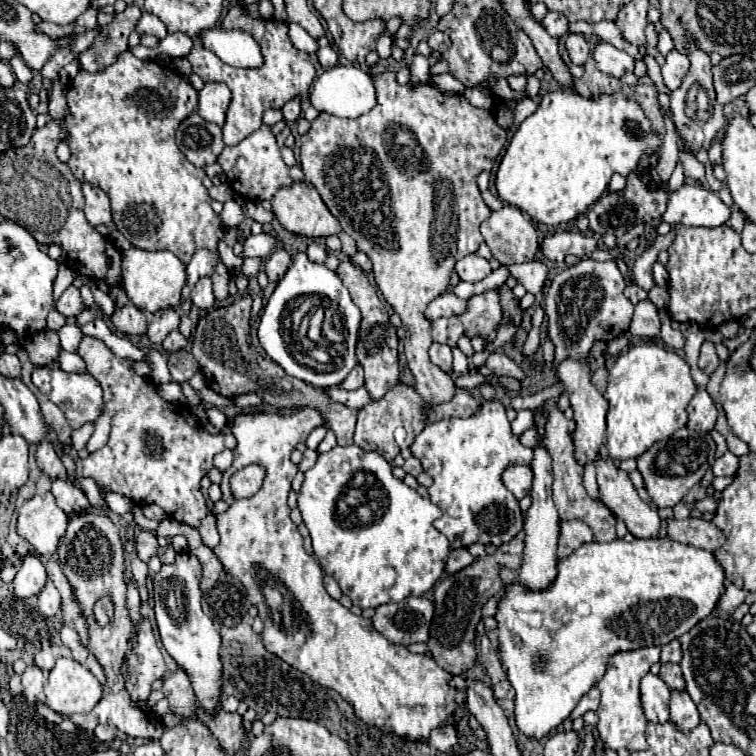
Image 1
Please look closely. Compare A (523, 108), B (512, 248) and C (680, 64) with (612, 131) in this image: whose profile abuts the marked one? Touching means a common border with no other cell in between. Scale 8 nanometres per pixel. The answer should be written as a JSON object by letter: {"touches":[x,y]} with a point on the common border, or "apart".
{"A":{"touches":[527,116]},"B":{"touches":[522,211]},"C":"apart"}

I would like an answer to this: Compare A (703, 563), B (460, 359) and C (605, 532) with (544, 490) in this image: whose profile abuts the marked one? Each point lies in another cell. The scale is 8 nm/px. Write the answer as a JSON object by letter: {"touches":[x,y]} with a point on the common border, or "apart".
{"A":{"touches":[546,586]},"B":"apart","C":{"touches":[552,478]}}

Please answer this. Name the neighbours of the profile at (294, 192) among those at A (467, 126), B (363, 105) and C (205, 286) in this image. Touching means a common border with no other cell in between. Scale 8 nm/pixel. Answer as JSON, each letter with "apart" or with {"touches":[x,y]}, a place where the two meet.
{"A":{"touches":[324,203]},"B":"apart","C":"apart"}

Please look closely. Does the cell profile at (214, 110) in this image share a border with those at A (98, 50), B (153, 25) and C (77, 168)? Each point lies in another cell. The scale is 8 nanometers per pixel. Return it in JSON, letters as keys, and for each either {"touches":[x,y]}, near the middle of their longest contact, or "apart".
{"A":"apart","B":"apart","C":{"touches":[198,101]}}

